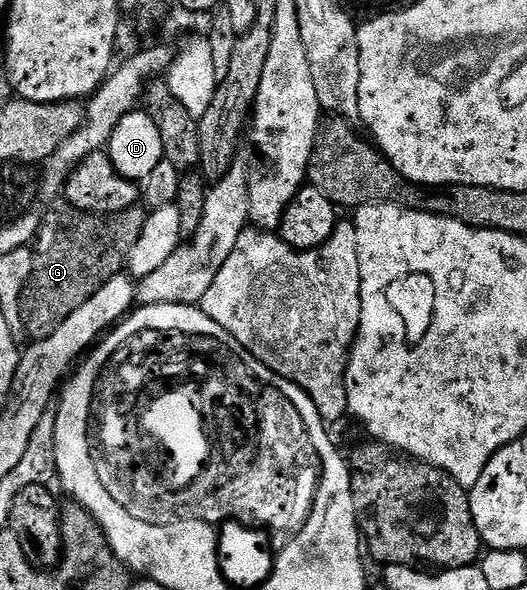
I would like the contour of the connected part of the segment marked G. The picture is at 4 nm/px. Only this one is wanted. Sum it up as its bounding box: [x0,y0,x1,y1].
[21,200,147,340]

